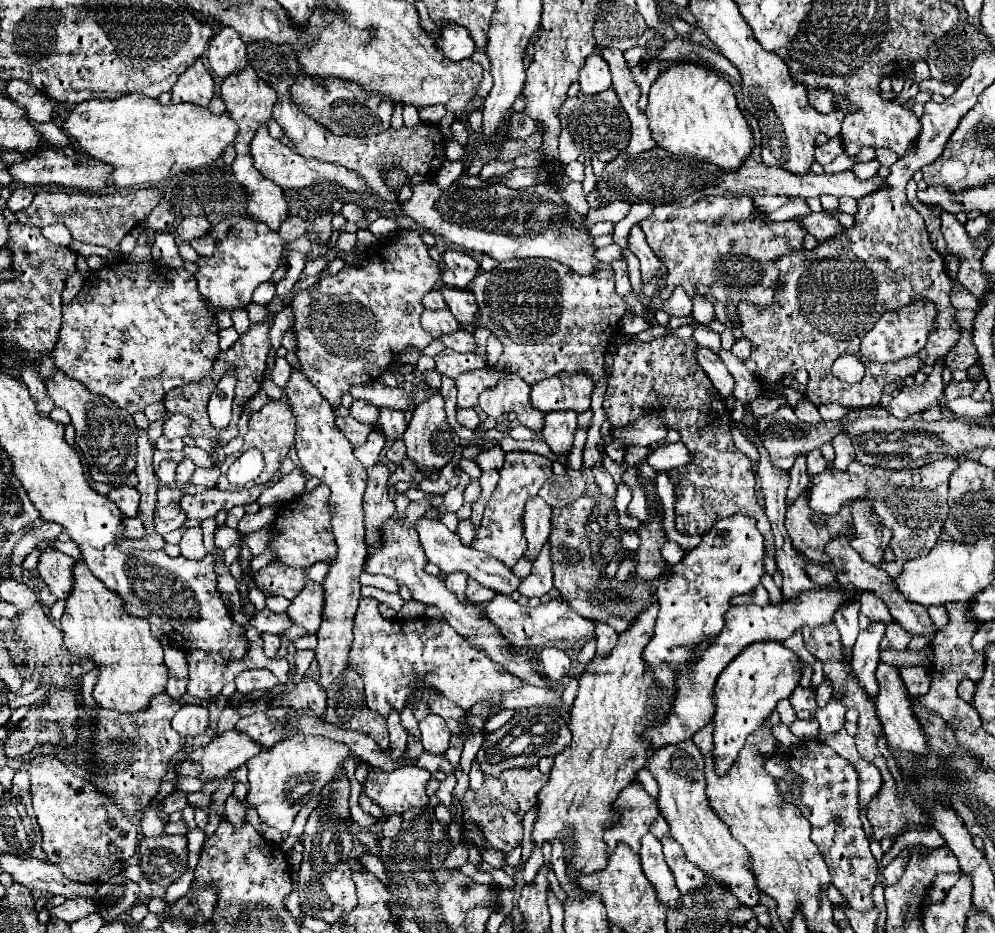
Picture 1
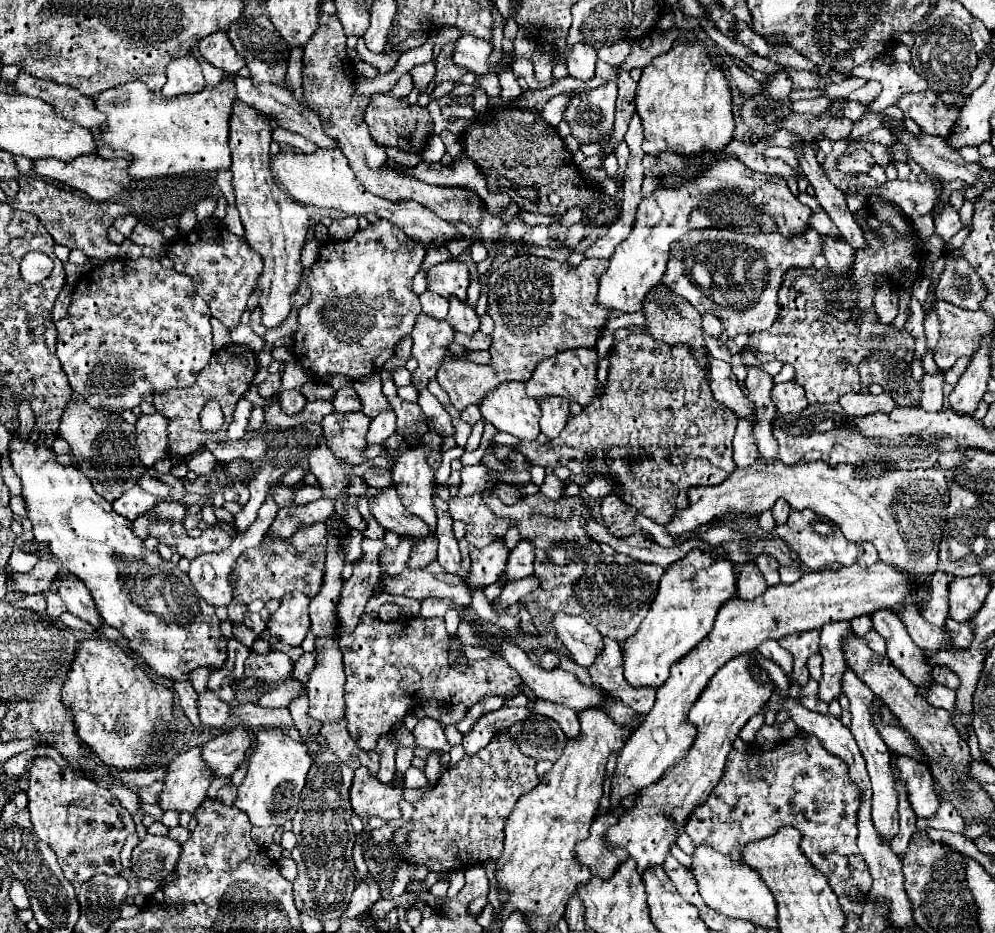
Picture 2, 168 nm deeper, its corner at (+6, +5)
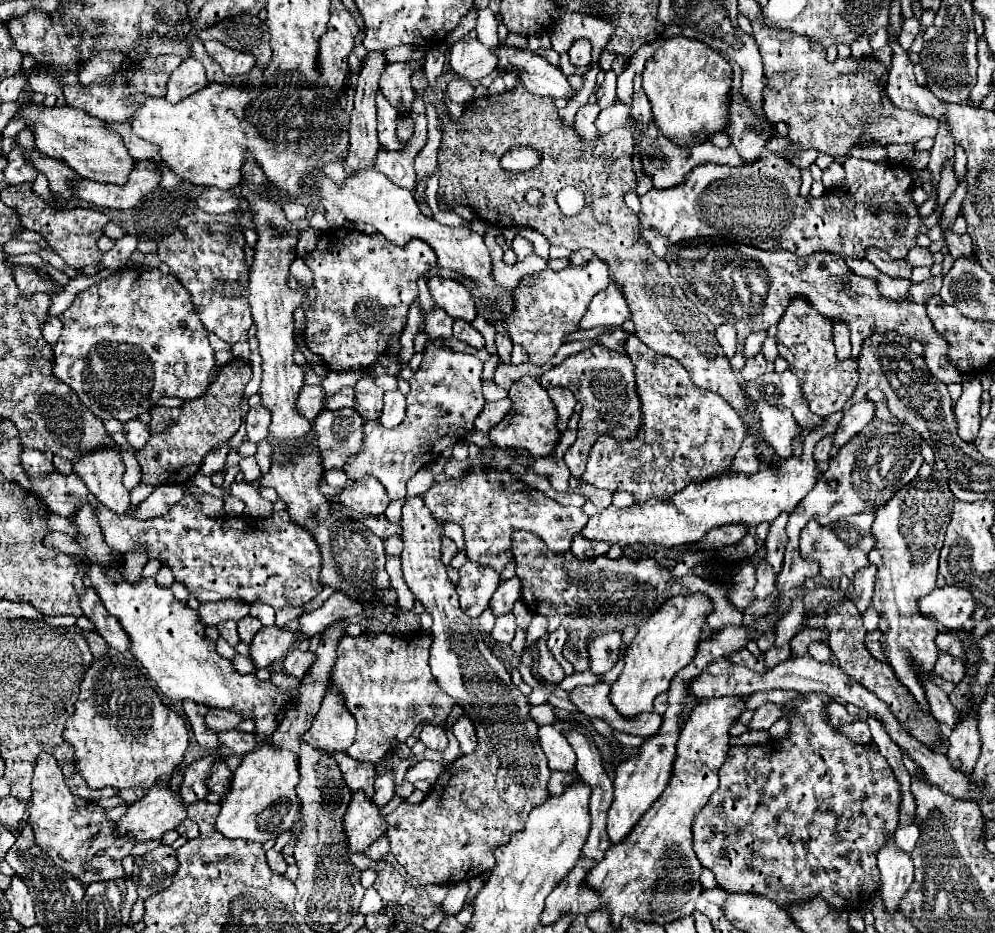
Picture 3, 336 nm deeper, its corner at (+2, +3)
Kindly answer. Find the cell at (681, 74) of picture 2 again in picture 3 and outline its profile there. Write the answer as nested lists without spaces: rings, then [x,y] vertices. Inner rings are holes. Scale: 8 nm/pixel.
[[[681,35],[667,39],[643,71],[643,91],[651,103],[657,131],[675,145],[697,145],[697,141],[707,141],[711,135],[725,131],[731,79],[731,65],[705,43]]]

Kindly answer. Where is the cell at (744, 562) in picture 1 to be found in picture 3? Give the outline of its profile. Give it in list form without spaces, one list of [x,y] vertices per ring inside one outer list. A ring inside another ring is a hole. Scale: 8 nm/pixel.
[[[679,595],[667,599],[661,609],[649,615],[649,619],[639,627],[639,633],[627,649],[623,673],[611,685],[609,693],[611,703],[617,707],[619,713],[623,713],[623,717],[635,717],[643,711],[653,711],[653,699],[659,693],[665,693],[675,673],[693,661],[703,633],[703,625],[707,623],[711,611],[713,603],[707,595]]]

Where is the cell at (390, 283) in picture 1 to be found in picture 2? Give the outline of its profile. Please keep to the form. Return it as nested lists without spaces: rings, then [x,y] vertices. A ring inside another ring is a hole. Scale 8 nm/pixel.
[[[389,221],[369,223],[347,241],[327,239],[321,243],[319,259],[307,277],[307,285],[311,287],[313,295],[311,301],[299,309],[299,329],[293,335],[293,351],[301,367],[313,377],[347,375],[353,381],[379,371],[383,363],[393,357],[395,345],[401,341],[401,337],[413,331],[415,319],[421,313],[419,299],[411,291],[411,281],[421,269],[423,259],[425,249],[421,243],[405,243],[397,227],[393,227]]]

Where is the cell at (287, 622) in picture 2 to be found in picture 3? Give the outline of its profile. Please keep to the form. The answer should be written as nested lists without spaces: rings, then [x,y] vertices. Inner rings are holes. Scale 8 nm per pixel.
[[[279,625],[263,627],[251,641],[251,659],[257,669],[269,667],[273,661],[283,659],[289,649],[297,643],[297,633],[293,631],[279,631]]]

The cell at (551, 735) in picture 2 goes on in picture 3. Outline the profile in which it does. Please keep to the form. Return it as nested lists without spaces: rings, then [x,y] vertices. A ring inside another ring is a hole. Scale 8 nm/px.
[[[541,725],[539,727],[539,743],[541,743],[541,749],[543,749],[551,769],[575,771],[577,757],[559,729],[555,729],[553,725]]]

